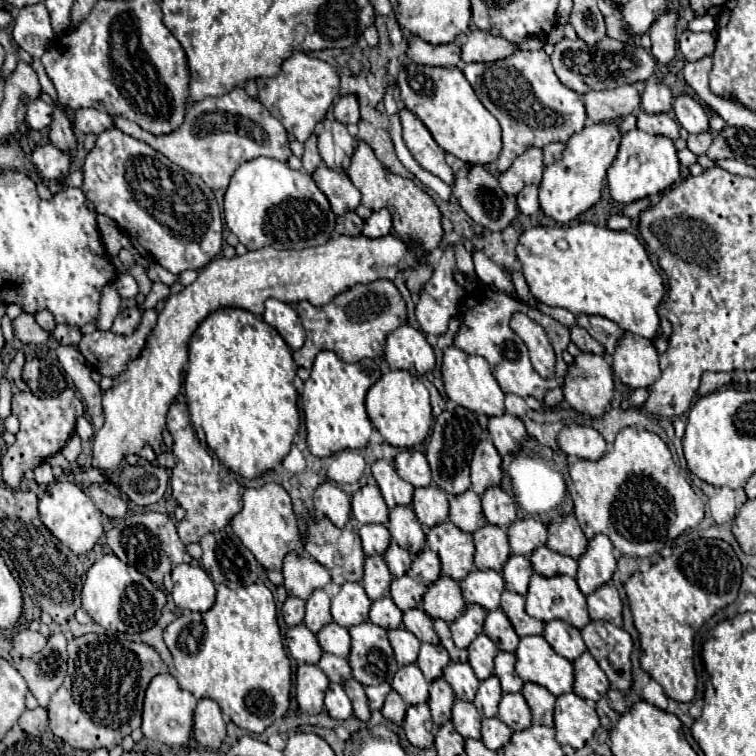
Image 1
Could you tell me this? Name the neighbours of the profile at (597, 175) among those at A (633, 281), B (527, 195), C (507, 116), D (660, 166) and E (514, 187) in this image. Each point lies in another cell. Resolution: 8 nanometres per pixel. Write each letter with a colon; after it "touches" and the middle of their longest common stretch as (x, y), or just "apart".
A: touches (564, 224)
B: touches (538, 199)
C: touches (574, 133)
D: touches (612, 161)
E: touches (542, 175)

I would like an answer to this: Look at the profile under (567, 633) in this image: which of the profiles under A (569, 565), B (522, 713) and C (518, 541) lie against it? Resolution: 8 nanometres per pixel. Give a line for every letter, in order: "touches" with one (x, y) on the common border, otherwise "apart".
A: apart
B: apart
C: apart

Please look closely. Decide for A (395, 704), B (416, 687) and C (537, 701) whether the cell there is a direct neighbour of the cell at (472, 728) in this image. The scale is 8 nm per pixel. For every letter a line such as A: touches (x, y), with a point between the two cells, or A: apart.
A: apart
B: apart
C: apart

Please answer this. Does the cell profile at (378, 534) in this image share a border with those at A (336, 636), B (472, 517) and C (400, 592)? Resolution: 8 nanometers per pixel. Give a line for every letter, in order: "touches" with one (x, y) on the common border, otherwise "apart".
A: apart
B: apart
C: apart

